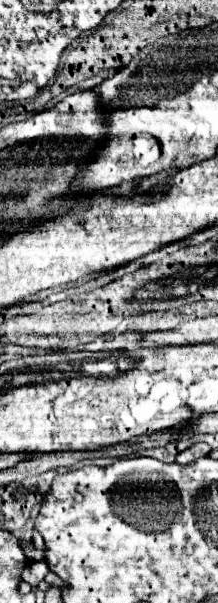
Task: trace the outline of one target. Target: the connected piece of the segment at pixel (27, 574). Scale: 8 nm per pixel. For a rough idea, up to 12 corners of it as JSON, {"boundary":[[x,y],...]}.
{"boundary":[[30,562],[22,580],[38,584],[48,574],[46,562]]}

